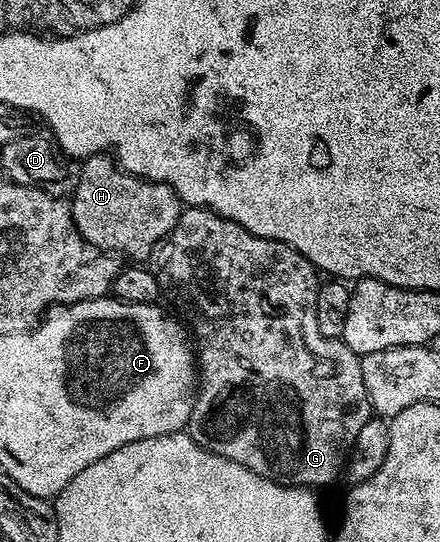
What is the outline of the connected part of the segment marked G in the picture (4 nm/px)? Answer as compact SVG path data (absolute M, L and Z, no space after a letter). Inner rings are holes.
M189 206L181 209L180 219L174 224L172 231L165 236L159 246L153 249L150 269L154 280L158 280L163 301L165 303L168 301L167 305L186 323L194 339L195 353L198 355L196 403L192 406L192 415L186 427L191 438L203 450L214 452L226 460L234 460L234 464L242 464L250 468L250 472L269 478L271 482L281 482L284 486L317 488L316 486L330 485L339 474L341 477L346 455L352 449L352 441L356 439L358 432L362 432L362 424L366 424L369 418L373 417L374 411L368 399L366 384L362 380L358 355L340 338L327 338L318 332L318 318L314 316L314 304L320 282L318 271L312 262L306 260L306 256L302 256L286 243L254 236L254 232L242 228L242 224L215 214L207 206Z

